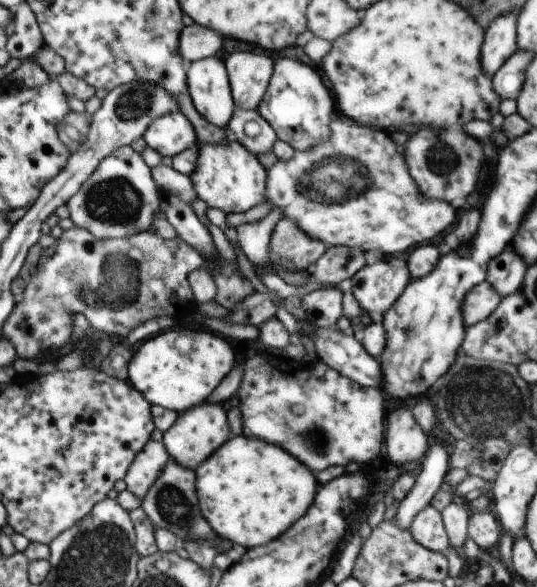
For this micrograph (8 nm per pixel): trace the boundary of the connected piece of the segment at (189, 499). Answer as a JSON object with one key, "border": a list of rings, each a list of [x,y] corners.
{"border":[[[170,458],[165,464],[163,471],[159,474],[156,482],[149,488],[142,502],[141,508],[152,521],[154,527],[169,530],[183,542],[187,539],[192,539],[193,541],[207,541],[214,545],[221,540],[201,515],[196,494],[196,475],[194,470],[184,468],[174,459]]]}

